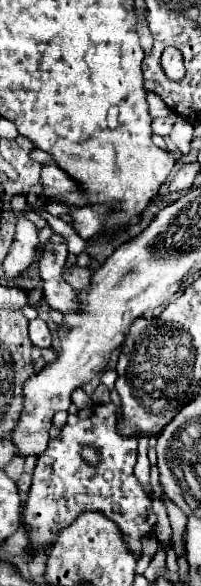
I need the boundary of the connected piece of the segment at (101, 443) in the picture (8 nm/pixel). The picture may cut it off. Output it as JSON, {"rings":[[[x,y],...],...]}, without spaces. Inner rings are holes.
{"rings":[[[113,401],[95,405],[91,417],[83,421],[75,415],[69,415],[61,435],[51,439],[47,451],[37,459],[33,485],[29,489],[27,501],[23,503],[23,525],[29,539],[27,553],[49,553],[55,539],[59,537],[59,529],[71,525],[85,511],[99,511],[117,523],[127,541],[127,549],[131,549],[135,559],[139,559],[143,555],[141,539],[153,533],[157,517],[151,509],[151,499],[145,495],[133,475],[135,461],[137,439],[125,439],[117,433],[117,413]],[[83,445],[93,445],[99,449],[101,463],[97,467],[89,467],[81,459]]]}

